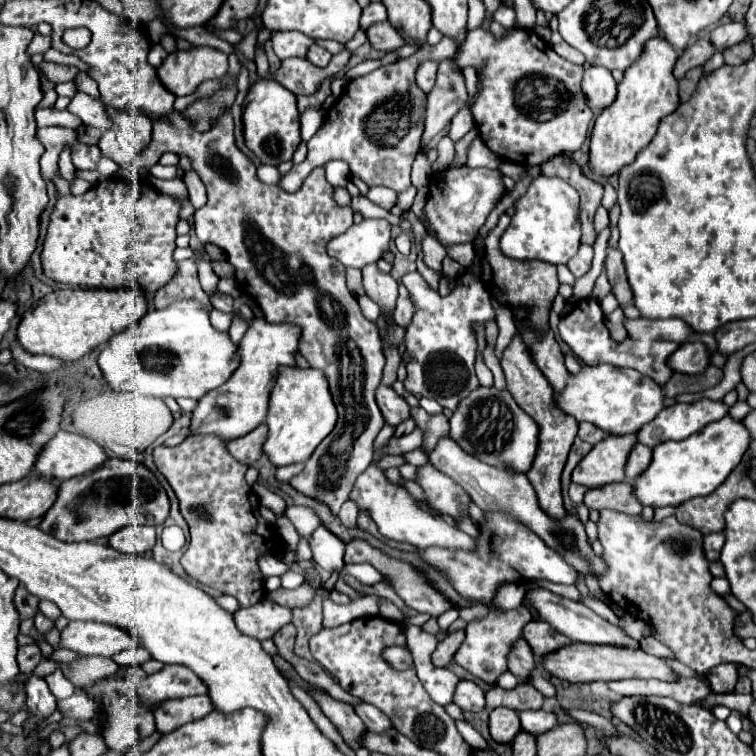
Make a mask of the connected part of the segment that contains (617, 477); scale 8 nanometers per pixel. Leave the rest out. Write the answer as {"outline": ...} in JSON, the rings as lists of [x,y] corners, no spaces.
{"outline":[[[635,434],[607,436],[575,466],[571,480],[585,488],[599,488],[605,484],[621,482],[625,460],[635,444]]]}

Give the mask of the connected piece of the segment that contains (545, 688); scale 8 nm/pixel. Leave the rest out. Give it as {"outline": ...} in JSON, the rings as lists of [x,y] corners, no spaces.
{"outline":[[[531,676],[530,683],[543,694],[544,697],[554,697],[556,695],[556,689],[553,684],[541,676]]]}

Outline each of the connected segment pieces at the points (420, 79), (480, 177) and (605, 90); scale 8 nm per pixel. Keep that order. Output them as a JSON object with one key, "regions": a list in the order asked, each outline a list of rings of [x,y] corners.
{"regions":[[[[423,62],[417,70],[417,86],[425,94],[429,94],[435,84],[435,72],[437,72],[437,62]]],[[[447,168],[443,172],[439,172],[439,178],[433,178],[429,184],[429,196],[427,196],[427,204],[423,208],[425,212],[425,220],[427,220],[427,228],[429,232],[433,232],[437,236],[437,240],[443,246],[453,246],[453,244],[465,244],[465,242],[475,242],[479,228],[485,224],[489,212],[501,202],[501,198],[505,196],[507,188],[503,184],[503,174],[499,170],[493,168]]],[[[593,66],[585,70],[581,90],[585,94],[585,100],[591,110],[603,110],[609,104],[613,104],[617,96],[617,84],[607,68]]]]}

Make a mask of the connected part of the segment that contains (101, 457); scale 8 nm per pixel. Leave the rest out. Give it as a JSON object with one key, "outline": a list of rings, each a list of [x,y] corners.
{"outline":[[[57,432],[39,452],[33,472],[41,478],[63,482],[91,472],[107,460],[103,448],[73,432]]]}

